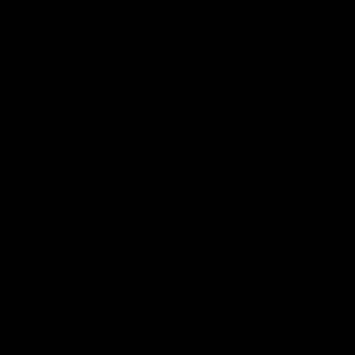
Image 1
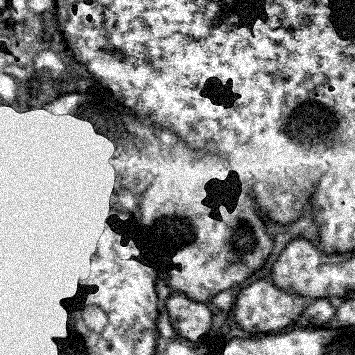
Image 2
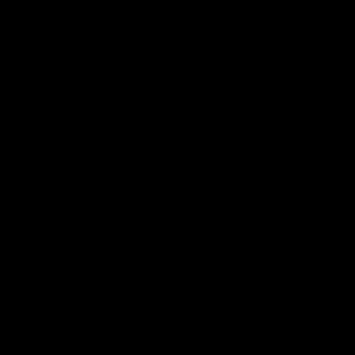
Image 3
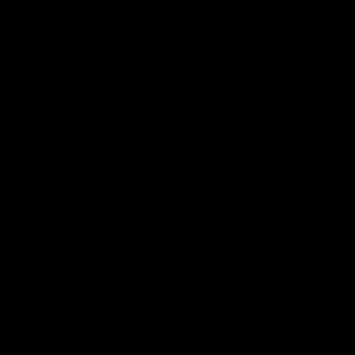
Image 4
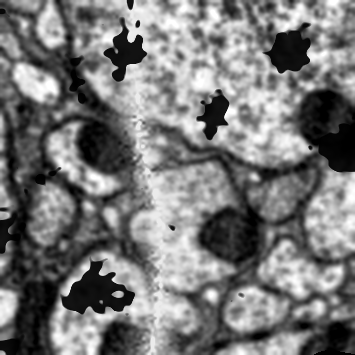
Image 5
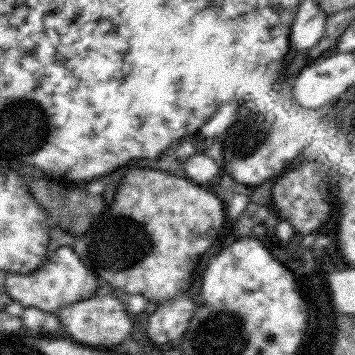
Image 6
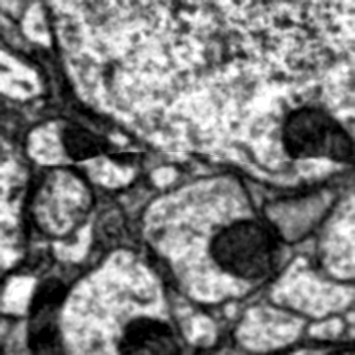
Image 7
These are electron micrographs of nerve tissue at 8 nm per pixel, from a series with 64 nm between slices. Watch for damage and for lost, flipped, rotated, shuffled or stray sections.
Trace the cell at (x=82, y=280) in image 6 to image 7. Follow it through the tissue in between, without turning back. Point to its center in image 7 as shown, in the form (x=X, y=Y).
(x=302, y=287)

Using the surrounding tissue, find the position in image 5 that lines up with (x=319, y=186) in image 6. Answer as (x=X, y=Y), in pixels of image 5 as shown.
(x=30, y=203)

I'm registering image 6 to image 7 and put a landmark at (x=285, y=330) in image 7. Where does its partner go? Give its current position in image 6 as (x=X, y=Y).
(x=81, y=326)

